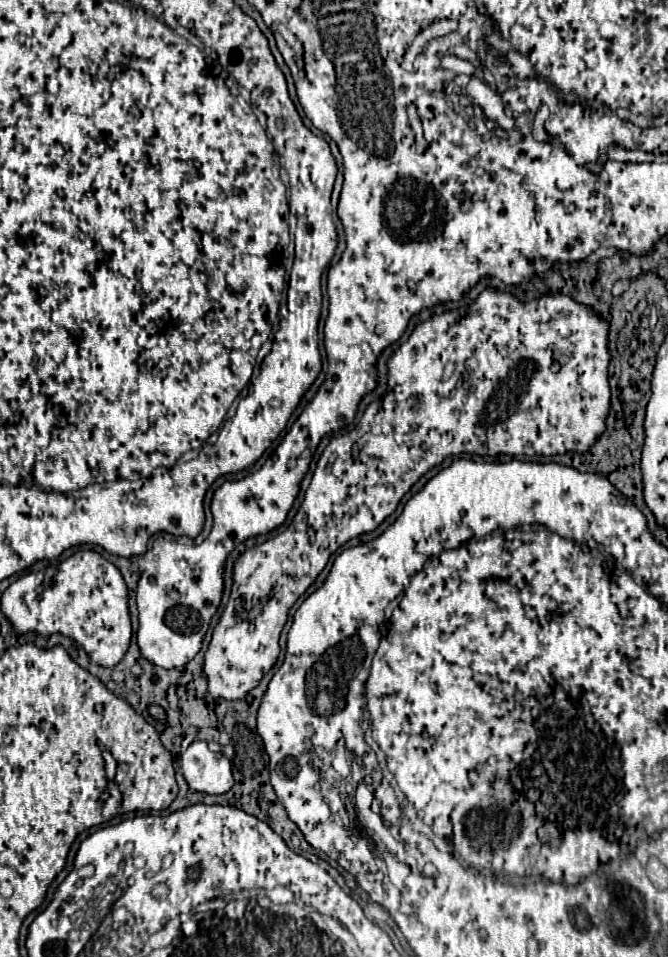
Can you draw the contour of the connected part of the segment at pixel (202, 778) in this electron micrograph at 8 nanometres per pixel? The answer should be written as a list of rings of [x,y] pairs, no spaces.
[[[194,741],[180,757],[182,773],[194,791],[222,795],[232,789],[232,765],[222,753],[208,749],[204,741]]]

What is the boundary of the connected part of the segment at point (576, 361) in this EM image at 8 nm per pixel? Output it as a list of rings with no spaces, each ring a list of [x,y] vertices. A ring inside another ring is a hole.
[[[494,287],[484,289],[474,303],[466,305],[466,307],[458,307],[454,311],[446,311],[440,315],[432,315],[430,319],[426,319],[424,323],[418,323],[416,329],[412,331],[408,343],[404,343],[402,347],[398,347],[390,359],[388,359],[388,389],[386,395],[380,401],[372,401],[366,411],[364,417],[360,419],[358,427],[342,437],[332,437],[330,443],[326,445],[312,483],[306,491],[306,497],[296,513],[296,517],[292,519],[290,527],[286,531],[282,531],[276,537],[270,537],[268,541],[254,545],[252,549],[244,551],[236,561],[234,561],[234,569],[232,569],[232,593],[228,599],[228,605],[220,617],[220,623],[214,627],[212,633],[212,641],[208,645],[208,651],[204,655],[204,677],[208,679],[208,693],[214,699],[226,699],[226,701],[242,701],[248,699],[250,691],[260,683],[260,679],[274,667],[278,655],[280,655],[280,633],[282,627],[286,625],[288,619],[288,611],[290,607],[296,603],[296,599],[300,597],[298,587],[302,583],[308,581],[316,581],[318,575],[322,573],[322,569],[326,567],[328,559],[332,553],[336,553],[346,541],[364,535],[364,533],[372,533],[388,515],[392,515],[400,503],[400,499],[410,491],[410,487],[426,473],[430,471],[434,465],[440,465],[448,455],[458,455],[458,453],[474,453],[474,455],[512,455],[512,457],[520,457],[520,455],[562,455],[562,453],[586,453],[590,451],[590,447],[602,437],[602,431],[606,431],[606,415],[610,413],[610,385],[608,385],[608,367],[612,361],[612,353],[608,349],[608,335],[610,335],[610,323],[608,319],[602,319],[602,315],[594,315],[594,309],[590,305],[578,303],[572,297],[558,293],[558,295],[544,295],[538,297],[534,301],[522,303],[518,297],[514,297],[508,291],[500,291]]]

